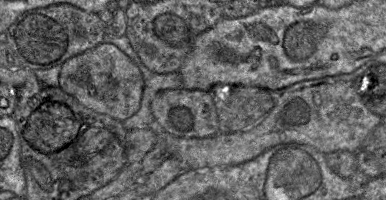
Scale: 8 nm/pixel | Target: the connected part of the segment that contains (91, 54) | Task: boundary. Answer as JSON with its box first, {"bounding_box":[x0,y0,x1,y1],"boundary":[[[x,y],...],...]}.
{"bounding_box":[59,41,144,122],"boundary":[[[103,41],[62,64],[59,87],[83,106],[122,122],[138,111],[144,80],[140,69],[129,56],[116,45]]]}

